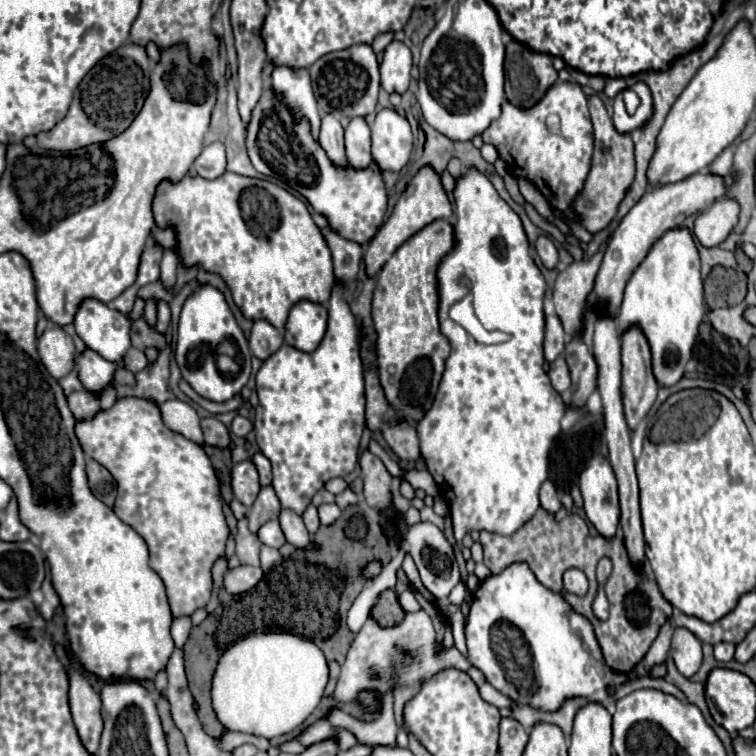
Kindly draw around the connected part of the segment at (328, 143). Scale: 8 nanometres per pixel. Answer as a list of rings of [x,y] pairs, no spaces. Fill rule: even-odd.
[[[332,114],[322,116],[322,126],[320,126],[320,136],[318,142],[322,148],[328,152],[330,160],[334,164],[346,164],[346,154],[344,154],[344,130],[340,126],[340,120]]]

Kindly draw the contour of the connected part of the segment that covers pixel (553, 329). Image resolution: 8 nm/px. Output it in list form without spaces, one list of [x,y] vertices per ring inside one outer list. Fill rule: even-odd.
[[[558,316],[546,318],[546,340],[544,340],[544,358],[546,362],[556,360],[564,352],[564,330],[560,328]]]

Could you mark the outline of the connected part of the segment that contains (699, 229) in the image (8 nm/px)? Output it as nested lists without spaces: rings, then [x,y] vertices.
[[[722,196],[706,210],[698,212],[692,234],[704,248],[720,246],[738,224],[738,214],[740,204],[734,198]]]

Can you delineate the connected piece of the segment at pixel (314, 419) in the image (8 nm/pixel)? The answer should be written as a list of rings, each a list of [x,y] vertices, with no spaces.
[[[332,292],[328,300],[328,330],[316,352],[300,352],[284,344],[256,374],[258,408],[254,418],[256,442],[262,454],[272,462],[272,486],[284,508],[292,508],[296,514],[304,512],[316,490],[324,486],[326,480],[336,476],[346,476],[358,464],[358,446],[364,430],[364,364],[360,358],[358,328],[348,304],[342,300],[342,292]]]

